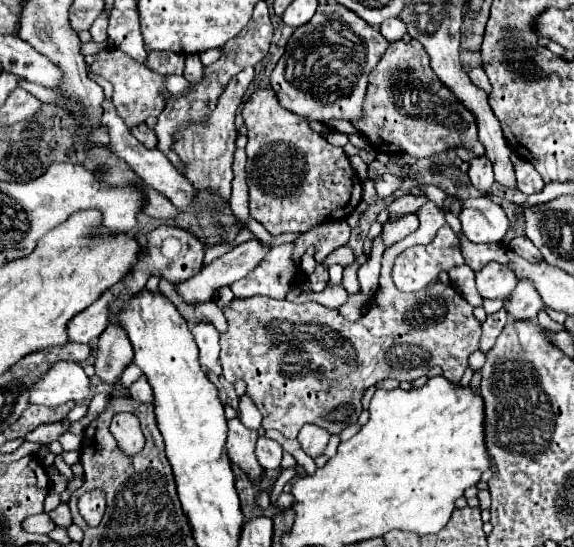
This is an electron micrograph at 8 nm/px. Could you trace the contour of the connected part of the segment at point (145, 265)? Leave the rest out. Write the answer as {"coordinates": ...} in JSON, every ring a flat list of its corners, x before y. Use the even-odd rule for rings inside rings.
{"coordinates":[[161,225,157,229,153,229,149,235,147,235,147,247,145,247,145,253,149,255,149,259,139,259,135,263,135,267,131,269,131,275,133,279,125,283,123,291,121,291,121,297,123,299,129,299,131,295,135,295,137,291,141,291,149,279,149,275,161,275,165,277,167,281,171,283,181,283,181,281,187,281,189,277,197,275,203,267,203,251,205,251,205,243,193,235,191,231,187,229,181,229,181,227,171,227,171,225]]}

